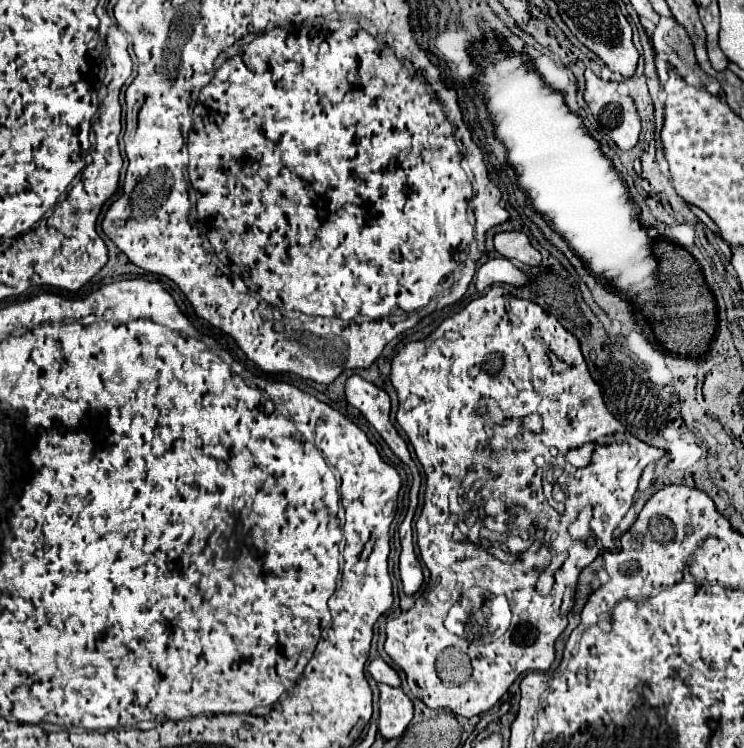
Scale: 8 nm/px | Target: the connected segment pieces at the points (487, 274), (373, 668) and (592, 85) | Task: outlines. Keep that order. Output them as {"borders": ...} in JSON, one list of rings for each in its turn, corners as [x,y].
{"borders":[[[[494,258],[488,260],[478,268],[478,278],[476,278],[476,292],[484,292],[484,288],[492,284],[514,284],[514,286],[524,286],[526,284],[526,274],[518,270],[510,260],[506,258]]],[[[376,658],[376,660],[370,662],[368,672],[370,672],[370,676],[372,676],[376,682],[384,682],[384,684],[388,684],[388,686],[400,686],[398,674],[396,674],[384,660],[380,660],[380,658]]],[[[590,68],[584,72],[586,76],[586,92],[584,92],[584,100],[594,116],[594,120],[602,126],[602,130],[614,140],[614,144],[622,150],[630,150],[636,142],[638,142],[638,134],[640,134],[640,116],[634,108],[634,102],[630,96],[620,92],[620,84],[614,80],[602,80],[598,78]]]]}

